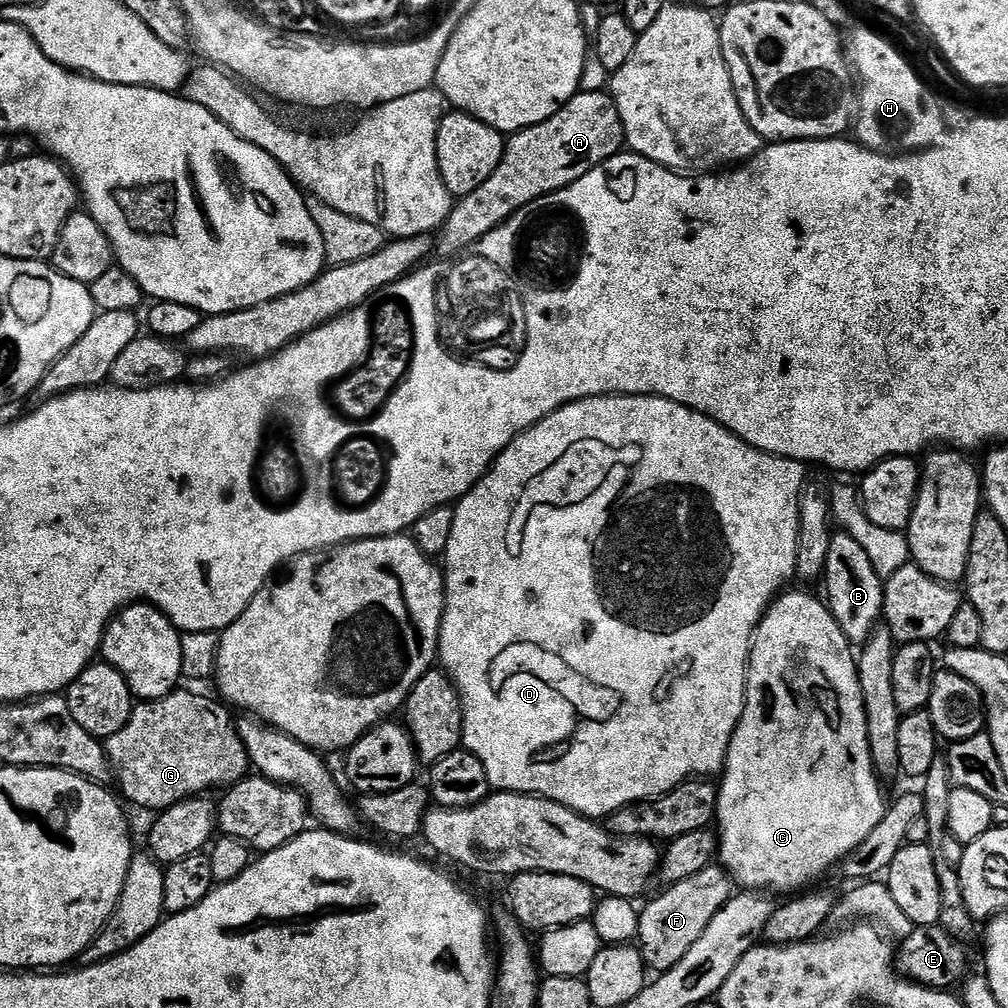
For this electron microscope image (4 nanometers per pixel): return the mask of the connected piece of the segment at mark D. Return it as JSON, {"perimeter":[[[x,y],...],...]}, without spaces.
{"perimeter":[[[614,395],[614,396],[588,396],[588,397],[586,397],[586,399],[584,399],[584,400],[576,400],[576,401],[574,401],[574,403],[572,403],[572,404],[567,404],[567,405],[566,405],[566,406],[562,406],[562,407],[561,407],[561,408],[559,408],[559,409],[558,409],[558,410],[557,410],[557,412],[552,412],[552,413],[551,413],[551,414],[549,414],[549,415],[548,415],[548,417],[547,417],[547,418],[545,418],[545,419],[544,419],[544,420],[539,420],[539,421],[538,421],[538,423],[537,423],[537,424],[536,424],[536,425],[535,425],[535,426],[533,426],[533,428],[528,428],[528,429],[527,429],[527,430],[525,430],[525,431],[524,431],[524,432],[521,432],[521,433],[520,433],[520,435],[518,435],[518,436],[515,436],[515,438],[514,438],[514,439],[512,439],[512,441],[511,441],[511,442],[510,442],[510,446],[506,446],[506,450],[502,450],[502,454],[501,454],[501,455],[500,455],[500,456],[499,456],[499,458],[497,458],[497,459],[496,459],[496,461],[494,461],[494,463],[493,463],[493,464],[492,464],[492,467],[491,467],[491,468],[489,468],[489,470],[488,470],[488,472],[487,472],[487,473],[486,473],[486,474],[485,474],[485,475],[484,475],[484,476],[483,476],[483,478],[482,478],[482,479],[480,479],[480,480],[479,480],[479,481],[478,481],[478,482],[477,482],[477,484],[475,484],[475,485],[474,485],[474,487],[472,487],[472,488],[471,488],[471,489],[470,489],[470,490],[469,490],[469,492],[468,492],[468,493],[467,493],[467,494],[466,494],[466,495],[464,495],[464,496],[462,496],[462,497],[460,497],[460,499],[459,499],[459,500],[457,500],[457,501],[455,501],[455,504],[454,504],[454,507],[455,507],[455,510],[456,510],[456,513],[455,513],[455,514],[454,514],[454,530],[450,530],[450,542],[449,542],[449,543],[448,543],[448,545],[447,545],[447,546],[446,546],[446,550],[445,550],[445,551],[444,551],[444,554],[443,554],[443,557],[442,557],[442,571],[443,571],[443,574],[444,574],[444,613],[443,613],[443,614],[442,614],[442,626],[441,626],[441,627],[440,627],[440,647],[439,647],[439,649],[438,649],[438,664],[439,664],[439,667],[440,667],[440,668],[441,668],[441,669],[443,669],[443,671],[445,671],[445,672],[447,672],[447,673],[448,673],[448,676],[449,676],[449,677],[450,677],[450,679],[452,679],[452,680],[453,680],[453,682],[454,682],[454,683],[456,683],[456,689],[457,689],[457,690],[458,690],[458,694],[459,694],[459,695],[460,695],[460,704],[461,704],[461,705],[462,705],[462,706],[463,706],[463,708],[464,708],[464,735],[463,735],[463,737],[462,737],[462,744],[463,744],[463,747],[465,747],[465,748],[467,748],[467,749],[468,749],[468,751],[470,751],[470,752],[472,752],[472,753],[473,753],[473,754],[475,754],[475,755],[476,755],[476,756],[477,756],[477,757],[478,757],[478,758],[482,758],[482,766],[486,766],[486,767],[487,767],[487,768],[488,768],[488,782],[489,782],[489,785],[491,785],[491,787],[492,787],[492,788],[493,788],[493,789],[495,789],[495,791],[498,791],[498,792],[525,792],[525,794],[527,794],[527,795],[528,795],[528,796],[544,796],[544,797],[546,797],[546,798],[547,798],[547,799],[548,799],[548,800],[553,800],[553,801],[554,801],[554,802],[558,802],[558,803],[559,803],[559,804],[561,804],[561,805],[562,805],[562,806],[566,806],[566,807],[567,807],[567,808],[569,808],[569,809],[570,809],[570,810],[574,810],[574,811],[575,811],[575,812],[578,812],[578,813],[580,813],[580,815],[582,815],[582,816],[587,816],[587,817],[589,817],[589,818],[607,818],[607,817],[609,817],[609,816],[611,816],[611,815],[612,815],[612,813],[614,813],[614,812],[616,812],[616,811],[617,811],[617,810],[619,810],[619,808],[625,808],[625,807],[626,807],[626,806],[627,806],[627,804],[636,804],[636,803],[638,803],[638,802],[639,802],[639,801],[640,801],[640,800],[650,800],[650,799],[652,799],[652,797],[654,797],[654,796],[661,796],[661,795],[662,795],[662,794],[666,794],[666,793],[667,793],[667,792],[669,792],[669,791],[670,791],[670,790],[674,790],[674,786],[678,786],[678,785],[679,785],[679,784],[680,784],[680,783],[681,783],[681,782],[682,782],[682,781],[684,781],[684,780],[690,780],[690,779],[693,779],[693,778],[712,778],[712,777],[715,777],[715,776],[716,776],[716,775],[717,775],[717,774],[720,774],[720,773],[723,773],[723,771],[724,771],[724,763],[725,763],[725,762],[726,762],[726,758],[727,758],[727,757],[728,757],[728,747],[729,747],[729,746],[730,746],[730,742],[731,742],[731,741],[732,741],[732,735],[733,735],[733,734],[734,734],[734,730],[735,730],[735,729],[736,729],[736,727],[737,727],[737,726],[738,726],[738,722],[739,722],[739,721],[740,721],[740,719],[741,719],[741,718],[742,718],[742,710],[743,710],[743,709],[744,709],[744,695],[745,695],[745,694],[746,694],[746,690],[747,690],[747,689],[748,689],[748,655],[750,655],[750,653],[751,653],[751,652],[752,652],[752,635],[753,635],[753,634],[755,634],[755,633],[756,633],[756,627],[758,627],[758,625],[759,625],[759,624],[760,624],[760,620],[761,620],[761,619],[762,619],[762,617],[764,617],[764,611],[766,611],[766,610],[767,610],[767,608],[768,608],[768,606],[769,606],[769,604],[771,604],[771,603],[772,603],[772,601],[773,601],[773,600],[775,600],[775,599],[776,599],[776,597],[777,597],[777,596],[779,596],[779,595],[780,595],[780,593],[781,593],[781,592],[783,592],[783,591],[785,591],[785,588],[786,588],[786,585],[787,585],[787,584],[784,584],[784,583],[786,583],[786,582],[787,582],[787,580],[788,580],[788,579],[790,579],[790,578],[791,578],[791,579],[793,579],[793,577],[795,577],[795,576],[796,576],[796,551],[797,551],[797,550],[798,550],[798,526],[799,526],[799,525],[800,525],[800,492],[801,492],[801,490],[802,490],[802,489],[803,489],[803,488],[804,488],[804,485],[805,485],[805,483],[806,483],[806,475],[805,475],[805,476],[804,476],[804,468],[805,468],[805,465],[804,465],[804,464],[803,464],[803,463],[801,463],[801,461],[799,461],[799,460],[788,460],[788,459],[787,459],[787,458],[785,458],[785,456],[775,456],[775,455],[774,455],[774,454],[770,454],[770,453],[769,453],[769,452],[763,452],[763,451],[762,451],[762,450],[758,450],[758,449],[757,449],[757,448],[755,448],[755,447],[754,447],[754,446],[750,446],[750,445],[749,445],[749,444],[747,444],[747,443],[746,443],[746,441],[744,441],[744,440],[743,440],[743,439],[742,439],[742,438],[738,438],[738,437],[737,437],[737,436],[736,436],[736,435],[735,435],[735,434],[733,434],[733,432],[731,432],[731,431],[730,431],[730,430],[726,430],[726,429],[725,429],[725,428],[724,428],[724,427],[722,427],[722,425],[720,425],[720,424],[719,424],[719,423],[718,423],[718,422],[714,422],[714,421],[713,421],[713,420],[711,420],[711,418],[710,418],[710,417],[709,417],[709,416],[703,416],[703,415],[702,415],[702,414],[701,414],[701,412],[695,412],[695,410],[694,410],[694,409],[692,409],[692,408],[687,408],[687,407],[686,407],[686,406],[682,406],[682,405],[681,405],[681,404],[679,404],[679,403],[678,403],[678,402],[674,402],[674,401],[673,401],[673,400],[667,400],[667,399],[666,399],[666,398],[662,398],[662,397],[661,397],[661,396],[618,396],[618,395]]]}

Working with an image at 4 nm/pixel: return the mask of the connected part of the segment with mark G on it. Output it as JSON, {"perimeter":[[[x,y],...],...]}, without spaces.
{"perimeter":[[[177,690],[160,700],[145,700],[133,707],[126,726],[103,741],[114,780],[120,783],[119,795],[125,801],[128,799],[140,808],[163,810],[187,800],[189,796],[208,794],[211,788],[234,785],[249,775],[248,751],[236,732],[237,721],[232,720],[233,713],[219,699],[216,700],[199,696],[196,692]]]}

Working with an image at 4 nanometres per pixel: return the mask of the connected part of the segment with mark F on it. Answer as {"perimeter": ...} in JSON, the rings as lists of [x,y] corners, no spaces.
{"perimeter":[[[713,862],[706,866],[706,870],[698,870],[698,874],[694,874],[691,878],[682,878],[682,882],[667,885],[663,890],[665,892],[661,896],[654,897],[645,908],[639,909],[638,947],[640,953],[644,955],[645,965],[651,971],[653,968],[653,973],[656,974],[678,966],[678,962],[682,962],[682,958],[686,958],[686,950],[690,950],[690,946],[694,946],[694,942],[698,942],[698,938],[702,938],[702,930],[706,930],[706,926],[710,926],[710,918],[714,918],[714,914],[718,914],[718,910],[722,910],[722,906],[726,906],[726,902],[732,899],[734,881],[719,863]]]}

